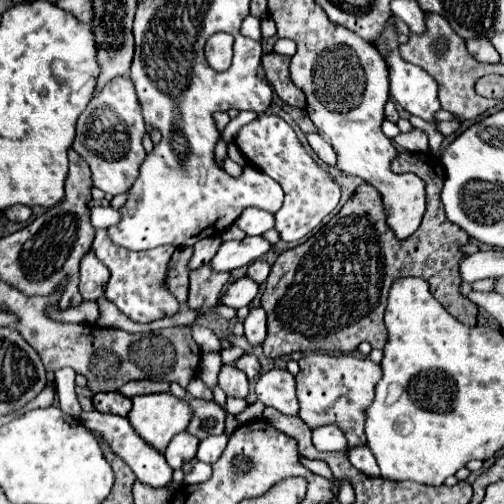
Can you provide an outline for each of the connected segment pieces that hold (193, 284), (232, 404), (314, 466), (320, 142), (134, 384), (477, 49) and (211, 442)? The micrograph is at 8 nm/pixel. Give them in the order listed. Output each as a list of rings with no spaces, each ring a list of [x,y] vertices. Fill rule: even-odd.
[[[210,264],[204,268],[198,268],[190,272],[190,296],[188,296],[188,308],[200,310],[204,306],[216,306],[222,286],[228,282],[230,274],[212,272]]]
[[[227,397],[226,399],[226,411],[229,414],[237,415],[248,406],[248,402],[245,399],[238,399]]]
[[[300,455],[300,462],[302,463],[303,466],[308,468],[310,471],[314,472],[315,474],[328,478],[328,480],[330,480],[330,482],[332,482],[333,484],[337,482],[329,466],[323,460],[317,460],[317,459],[311,460],[311,459],[302,457]]]
[[[318,132],[306,134],[306,138],[308,138],[308,144],[312,146],[312,150],[320,156],[320,160],[324,160],[326,164],[336,164],[336,152],[334,152],[334,148],[328,144],[326,138],[322,138]]]
[[[132,380],[122,386],[122,394],[132,398],[140,394],[154,394],[154,392],[168,392],[170,384],[168,382],[154,382],[154,380]]]
[[[468,40],[466,46],[468,46],[468,52],[478,62],[484,62],[484,64],[498,64],[500,62],[500,56],[490,40]]]
[[[228,434],[208,436],[206,440],[202,440],[202,442],[200,442],[196,458],[198,458],[200,462],[214,464],[214,462],[222,456],[222,452],[224,452],[224,448],[226,448],[226,444],[228,444]]]

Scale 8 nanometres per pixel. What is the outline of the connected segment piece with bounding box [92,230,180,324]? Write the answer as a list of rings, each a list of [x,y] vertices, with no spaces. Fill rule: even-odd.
[[[98,230],[92,250],[100,260],[108,266],[110,270],[110,280],[106,284],[104,296],[128,318],[134,322],[152,322],[164,316],[172,316],[180,310],[178,300],[174,294],[166,288],[166,276],[168,276],[168,264],[176,248],[152,248],[152,250],[142,250],[142,252],[132,252],[126,248],[118,248],[108,240],[106,230]]]

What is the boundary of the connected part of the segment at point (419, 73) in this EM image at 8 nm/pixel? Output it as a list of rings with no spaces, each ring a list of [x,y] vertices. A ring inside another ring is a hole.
[[[390,50],[382,56],[390,72],[390,96],[406,112],[430,122],[432,116],[440,110],[436,80],[420,66],[406,62],[400,56],[400,50]]]

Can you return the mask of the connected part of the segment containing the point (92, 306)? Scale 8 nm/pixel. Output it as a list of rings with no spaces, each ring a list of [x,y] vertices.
[[[82,302],[76,308],[68,308],[68,310],[60,310],[58,306],[48,306],[48,316],[52,316],[52,320],[56,322],[70,322],[70,324],[94,324],[98,318],[98,308],[96,302]]]

